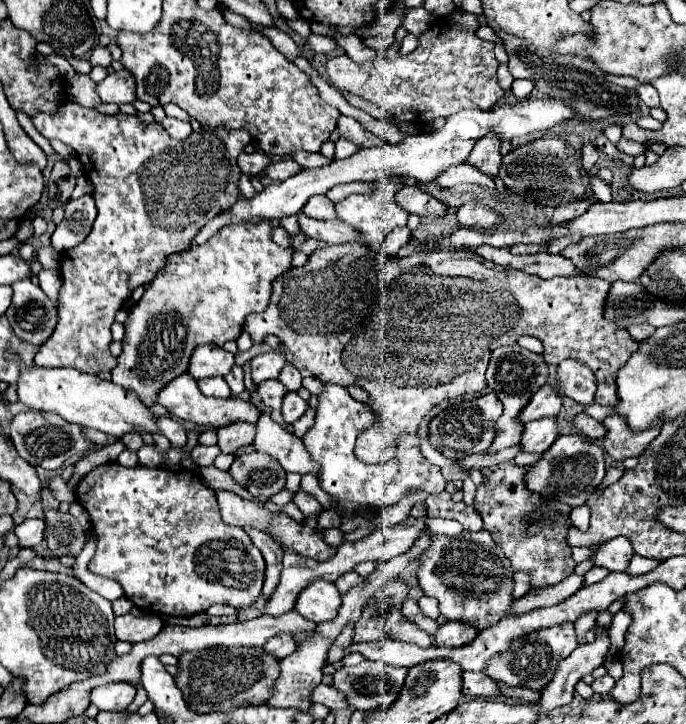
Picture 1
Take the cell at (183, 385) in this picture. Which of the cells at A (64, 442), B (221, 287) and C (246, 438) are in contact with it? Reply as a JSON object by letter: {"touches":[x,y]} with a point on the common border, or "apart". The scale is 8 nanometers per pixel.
{"A":"apart","B":{"touches":[167,383]},"C":{"touches":[235,421]}}

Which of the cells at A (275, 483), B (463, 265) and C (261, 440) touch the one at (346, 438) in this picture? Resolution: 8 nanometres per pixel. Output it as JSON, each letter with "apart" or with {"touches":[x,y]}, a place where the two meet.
{"A":"apart","B":{"touches":[368,428]},"C":{"touches":[310,455]}}

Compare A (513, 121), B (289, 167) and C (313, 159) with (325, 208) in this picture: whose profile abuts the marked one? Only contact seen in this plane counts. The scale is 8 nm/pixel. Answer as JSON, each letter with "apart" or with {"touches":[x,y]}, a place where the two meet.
{"A":{"touches":[312,196]},"B":"apart","C":"apart"}

